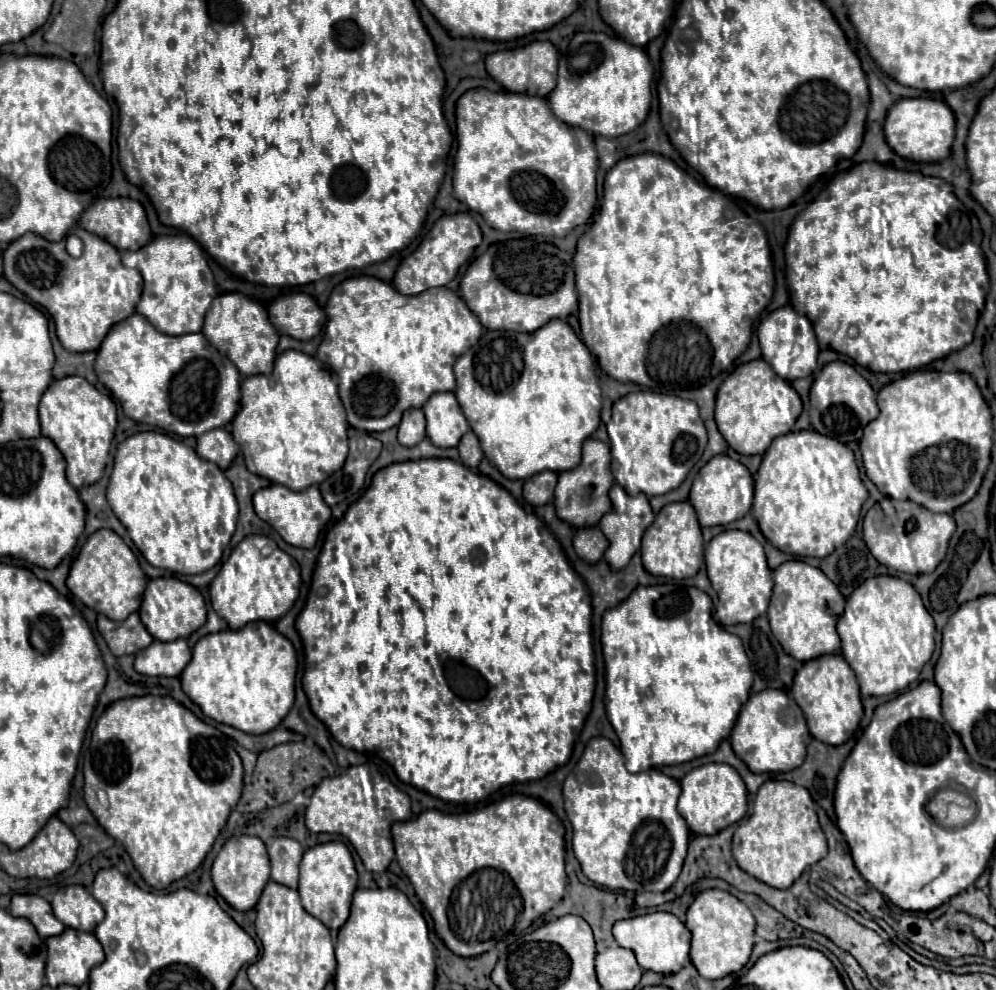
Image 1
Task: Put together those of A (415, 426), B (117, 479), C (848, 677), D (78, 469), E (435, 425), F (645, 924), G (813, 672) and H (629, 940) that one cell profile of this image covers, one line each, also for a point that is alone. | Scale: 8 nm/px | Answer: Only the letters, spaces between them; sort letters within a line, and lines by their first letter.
A
B
C G
D
E
F H

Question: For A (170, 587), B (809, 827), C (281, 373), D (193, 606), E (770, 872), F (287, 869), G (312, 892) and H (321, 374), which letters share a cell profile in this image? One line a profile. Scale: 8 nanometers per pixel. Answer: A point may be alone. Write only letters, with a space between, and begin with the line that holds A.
A D
B E
C H
F
G

